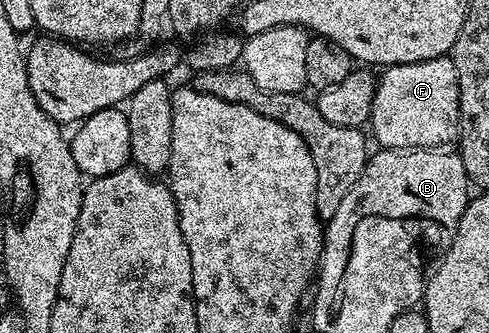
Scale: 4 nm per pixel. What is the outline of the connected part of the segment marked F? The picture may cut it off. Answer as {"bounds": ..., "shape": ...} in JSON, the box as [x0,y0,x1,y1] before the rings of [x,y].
{"bounds":[368,56,460,149],"shape":[[[451,56],[427,59],[406,65],[390,65],[382,77],[376,78],[377,90],[373,96],[373,110],[368,124],[373,125],[373,137],[382,149],[435,149],[449,147],[458,140],[460,131],[459,79]]]}

